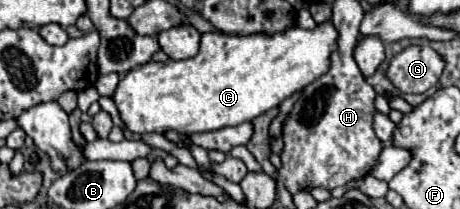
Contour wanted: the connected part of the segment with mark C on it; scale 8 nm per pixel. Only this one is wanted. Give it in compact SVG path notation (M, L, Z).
M331 20L317 24L313 30L289 28L287 32L277 34L223 34L223 32L205 32L201 34L201 48L197 56L187 60L167 60L167 62L147 62L139 68L133 68L121 82L113 96L121 120L131 132L165 132L177 130L179 134L195 134L219 130L225 126L237 126L247 120L261 116L263 112L279 106L285 98L293 96L331 66L331 54L337 50L337 30Z

